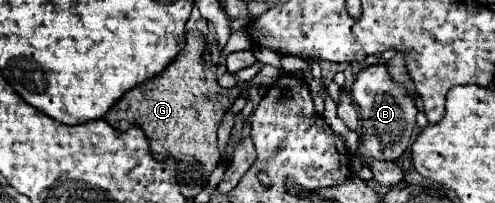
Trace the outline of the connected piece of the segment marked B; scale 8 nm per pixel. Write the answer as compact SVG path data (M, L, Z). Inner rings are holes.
M377 63L359 71L349 93L355 105L359 105L359 113L361 113L363 133L361 133L359 153L363 157L375 157L375 159L385 159L385 161L393 161L401 157L411 141L413 129L417 125L415 117L419 113L409 91L391 77L385 63Z

